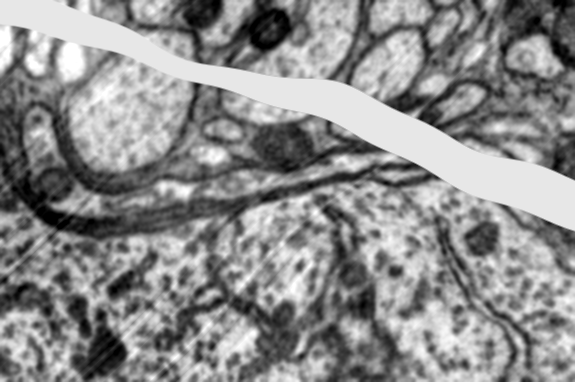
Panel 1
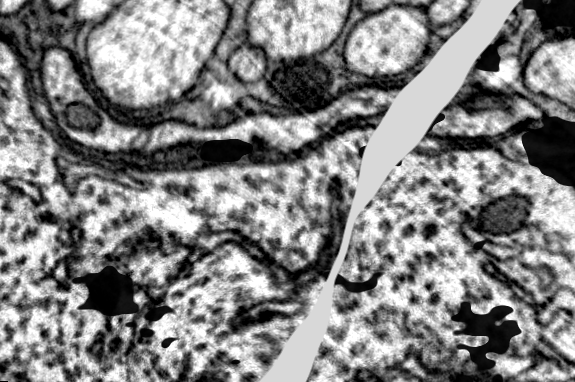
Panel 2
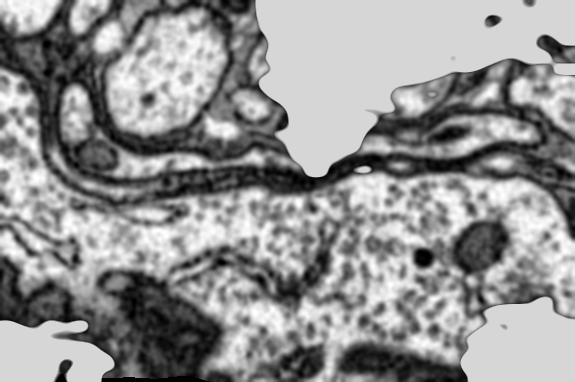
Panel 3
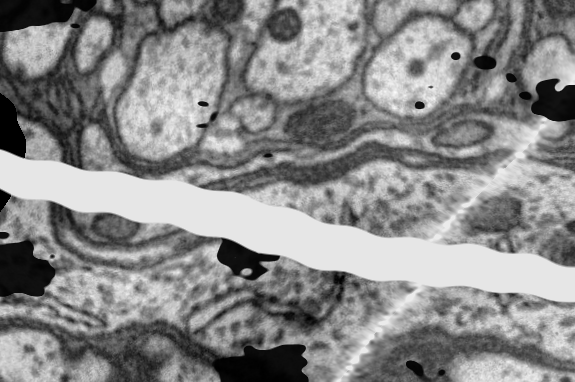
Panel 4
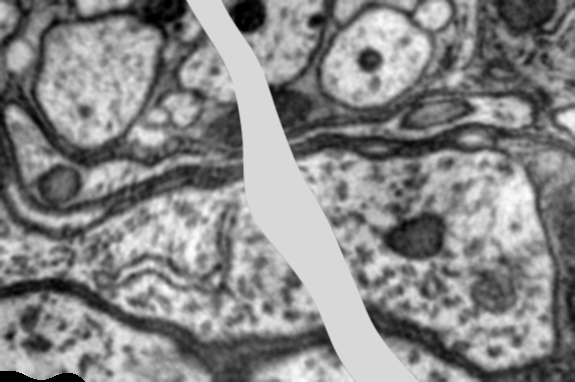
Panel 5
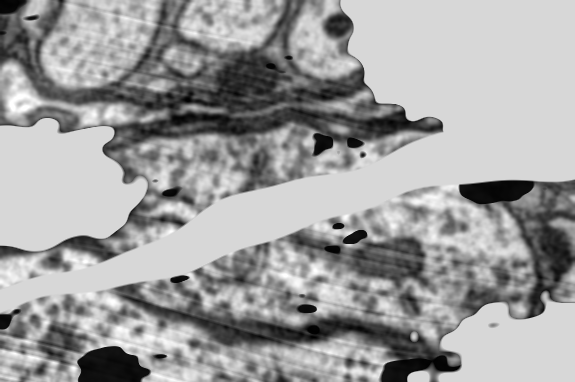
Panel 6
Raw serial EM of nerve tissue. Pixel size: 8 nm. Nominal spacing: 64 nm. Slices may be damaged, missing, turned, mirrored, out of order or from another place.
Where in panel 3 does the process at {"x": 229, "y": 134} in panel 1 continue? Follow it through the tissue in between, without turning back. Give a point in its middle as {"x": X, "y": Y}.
{"x": 252, "y": 104}

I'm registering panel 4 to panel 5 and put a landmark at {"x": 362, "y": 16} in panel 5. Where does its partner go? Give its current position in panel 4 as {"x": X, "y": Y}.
{"x": 403, "y": 20}

